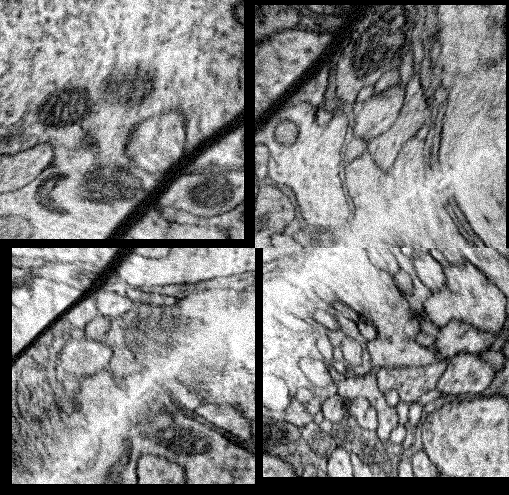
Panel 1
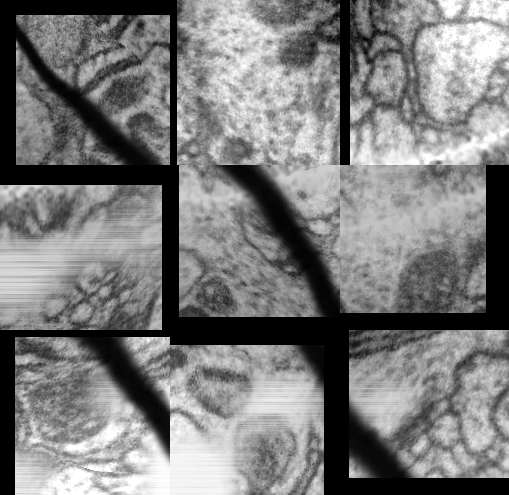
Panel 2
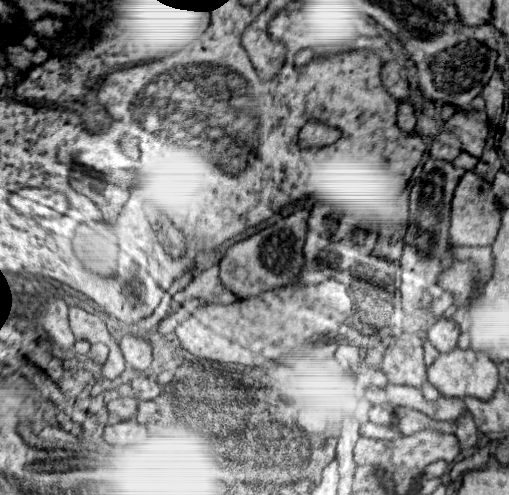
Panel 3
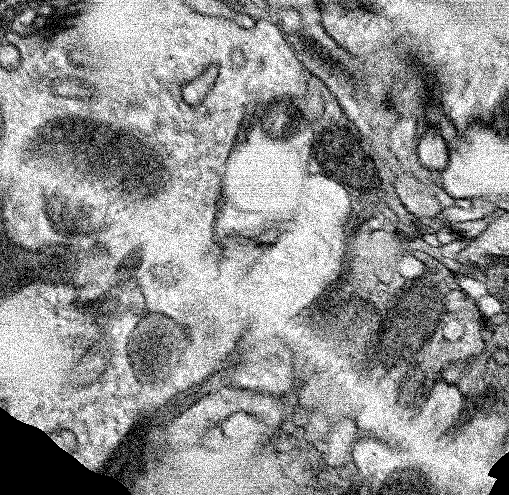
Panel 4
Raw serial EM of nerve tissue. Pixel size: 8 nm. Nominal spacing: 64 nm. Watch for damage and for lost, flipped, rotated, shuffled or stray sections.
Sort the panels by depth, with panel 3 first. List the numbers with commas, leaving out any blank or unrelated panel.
3, 4, 2, 1

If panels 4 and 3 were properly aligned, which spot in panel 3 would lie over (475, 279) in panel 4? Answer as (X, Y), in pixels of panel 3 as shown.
(340, 481)

